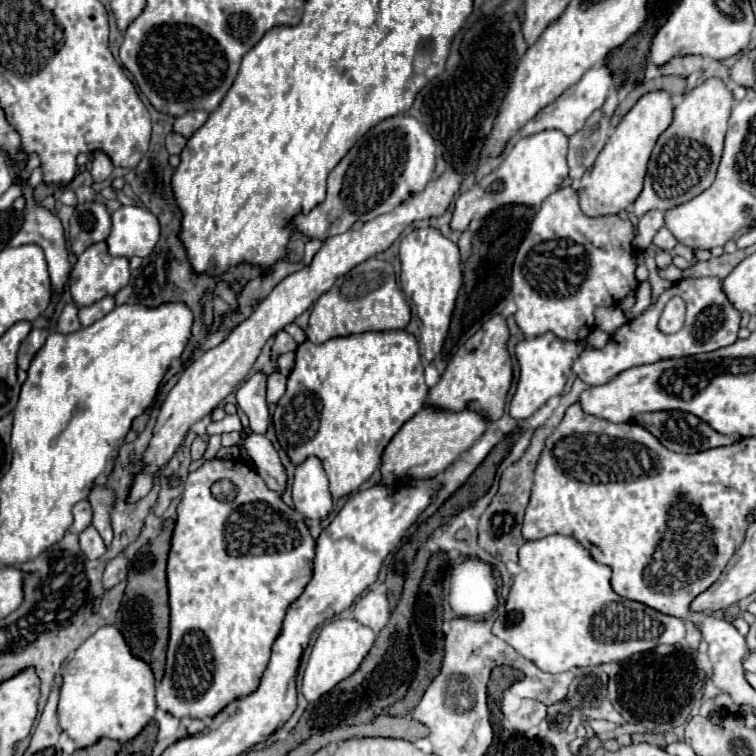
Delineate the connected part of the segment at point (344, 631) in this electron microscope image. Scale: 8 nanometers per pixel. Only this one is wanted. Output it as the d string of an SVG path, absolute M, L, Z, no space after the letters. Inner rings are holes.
M339 618L325 624L313 644L313 650L311 650L311 656L303 674L303 686L301 686L303 696L309 702L315 702L333 686L337 686L341 680L349 678L359 668L359 664L371 650L373 642L375 642L375 632L359 624L355 618Z

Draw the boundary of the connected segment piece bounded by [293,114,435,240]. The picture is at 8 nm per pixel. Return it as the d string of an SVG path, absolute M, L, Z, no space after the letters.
M397 114L393 118L387 118L373 126L345 156L343 160L331 170L327 178L327 198L317 204L309 214L295 214L293 226L305 234L307 238L319 238L327 240L329 236L347 232L357 220L367 222L373 220L385 212L391 212L395 206L405 202L411 194L421 192L427 182L433 178L435 170L435 142L431 134L413 118L407 114Z

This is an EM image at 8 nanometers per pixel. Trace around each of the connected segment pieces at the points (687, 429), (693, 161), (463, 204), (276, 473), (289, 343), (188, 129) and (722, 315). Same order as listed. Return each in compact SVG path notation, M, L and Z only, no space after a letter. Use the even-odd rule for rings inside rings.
M663 410L663 412L645 412L633 418L639 426L643 426L645 430L649 430L665 448L673 450L673 452L681 452L681 454L697 454L709 448L717 448L717 446L729 446L741 440L741 436L733 434L733 436L725 436L715 432L707 422L703 422L701 418L689 414L689 412L681 412L681 410Z
M709 78L687 94L687 98L675 108L675 118L671 126L659 136L655 144L643 192L633 202L635 216L641 218L645 212L653 208L663 212L675 208L699 196L713 184L733 104L735 98L721 78Z
M557 130L537 132L533 136L519 138L507 152L501 166L487 174L481 182L477 182L469 192L459 194L455 202L455 212L451 220L451 228L463 232L473 218L483 218L491 210L501 208L505 204L525 204L539 208L541 202L553 194L561 182L569 174L567 166L567 136Z
M249 434L249 438L243 442L243 446L245 446L247 456L255 464L257 474L265 480L267 488L283 494L287 488L287 472L285 472L273 444L261 434Z
M281 330L281 332L277 332L277 336L275 336L275 344L273 344L273 354L271 354L271 358L277 360L281 354L291 352L291 350L295 350L295 348L297 348L295 340L293 340L285 330Z
M201 110L187 112L187 114L183 114L183 116L179 116L179 118L175 120L173 130L179 132L179 134L183 134L185 138L191 138L193 132L205 124L207 116L209 116L209 114L207 114L207 112L201 112Z
M683 278L675 282L669 290L665 290L655 304L645 308L643 314L637 318L625 322L607 342L603 348L585 348L581 356L573 362L573 372L587 382L589 386L599 386L609 382L619 372L641 366L641 364L653 364L665 358L681 358L681 356L693 356L701 352L713 352L723 346L729 346L737 340L741 324L741 312L733 308L729 298L723 292L723 284L719 278ZM673 296L681 296L687 304L687 322L685 326L675 334L663 334L657 328L661 310L665 308L667 300Z

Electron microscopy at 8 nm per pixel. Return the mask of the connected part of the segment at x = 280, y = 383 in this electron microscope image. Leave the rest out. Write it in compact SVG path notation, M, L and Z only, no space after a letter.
M273 372L267 378L267 402L277 402L285 394L285 382L287 378L281 372Z

